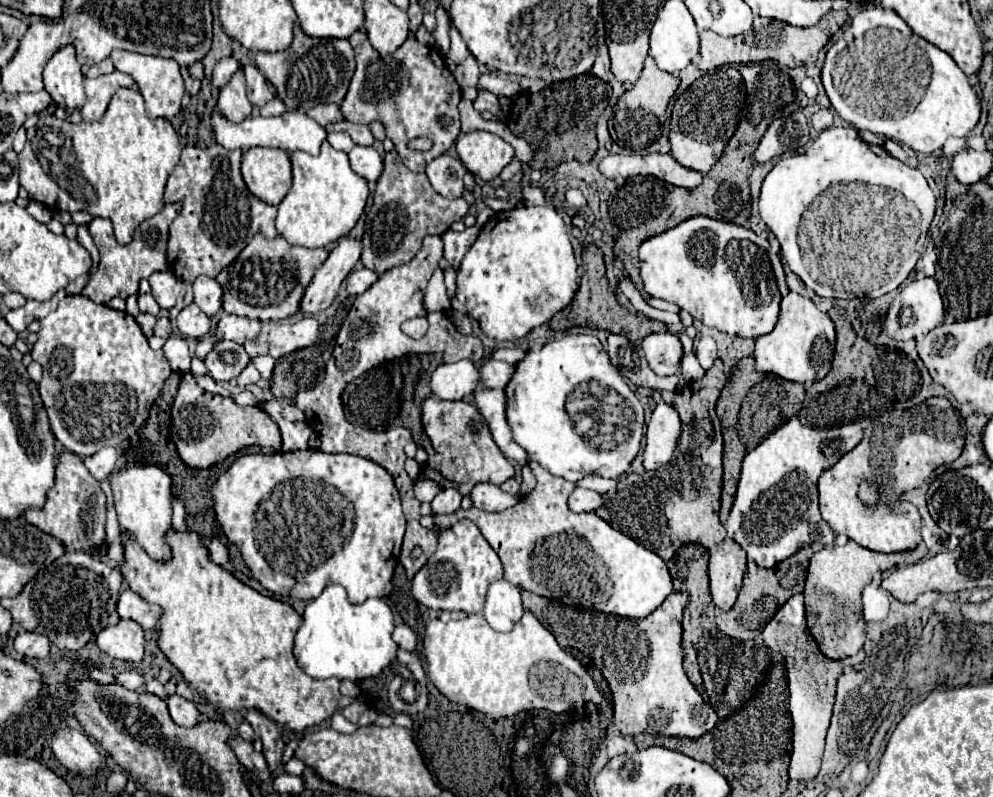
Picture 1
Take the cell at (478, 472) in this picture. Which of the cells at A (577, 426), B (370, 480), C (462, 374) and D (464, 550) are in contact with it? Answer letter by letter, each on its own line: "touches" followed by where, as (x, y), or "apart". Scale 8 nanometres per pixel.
A: apart
B: apart
C: touches (451, 400)
D: apart

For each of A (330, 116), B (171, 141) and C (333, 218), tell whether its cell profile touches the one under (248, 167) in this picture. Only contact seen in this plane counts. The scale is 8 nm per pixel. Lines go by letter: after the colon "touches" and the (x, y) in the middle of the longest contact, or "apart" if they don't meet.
A: apart
B: apart
C: touches (291, 179)

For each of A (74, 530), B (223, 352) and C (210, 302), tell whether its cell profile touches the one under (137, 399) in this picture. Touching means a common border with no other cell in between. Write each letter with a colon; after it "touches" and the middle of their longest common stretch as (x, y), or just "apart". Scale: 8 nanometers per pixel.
A: touches (73, 452)
B: apart
C: apart

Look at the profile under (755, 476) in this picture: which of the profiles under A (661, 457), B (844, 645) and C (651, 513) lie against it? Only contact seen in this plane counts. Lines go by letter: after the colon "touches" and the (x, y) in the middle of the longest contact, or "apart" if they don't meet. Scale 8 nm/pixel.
A: apart
B: touches (824, 546)
C: touches (735, 541)

